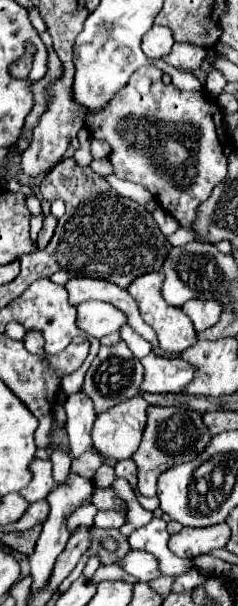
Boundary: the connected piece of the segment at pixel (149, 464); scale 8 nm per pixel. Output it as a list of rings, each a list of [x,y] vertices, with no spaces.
[[[148,407],[148,423],[138,451],[132,455],[138,467],[138,491],[146,497],[156,497],[156,479],[162,471],[182,461],[192,461],[212,439],[202,415],[182,407]]]

